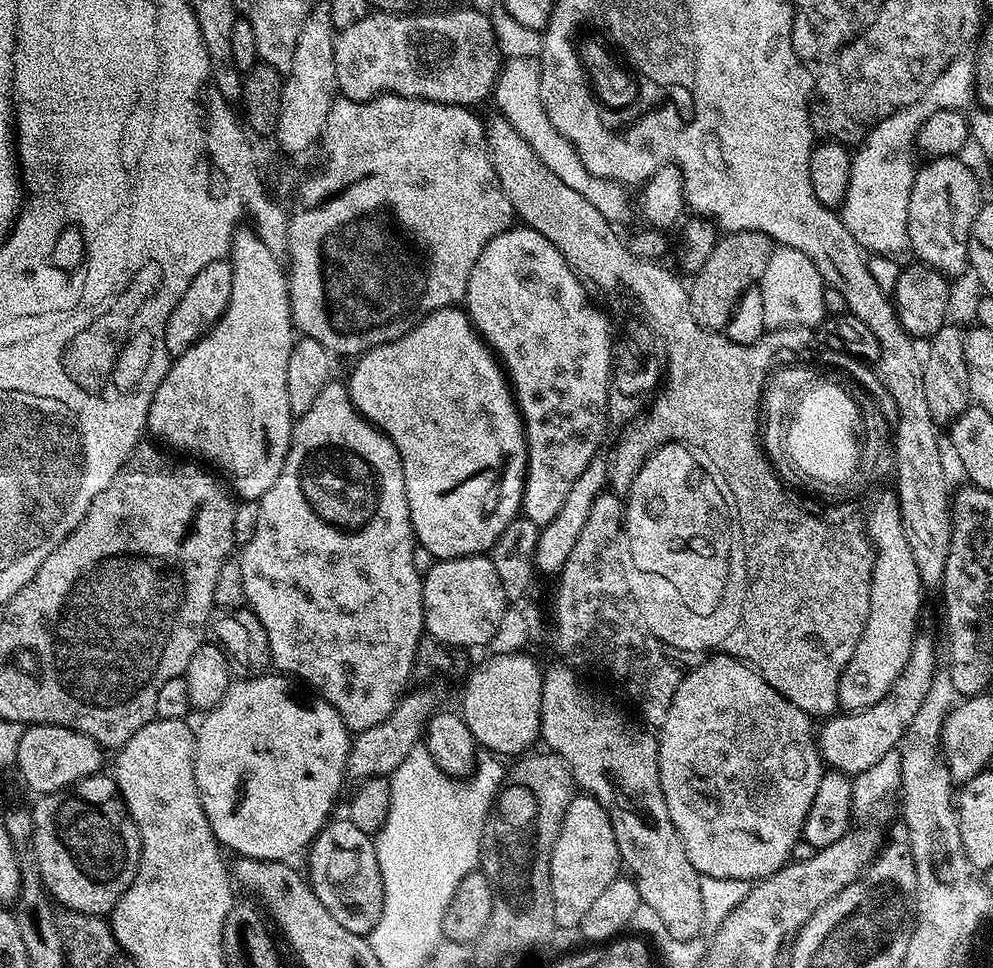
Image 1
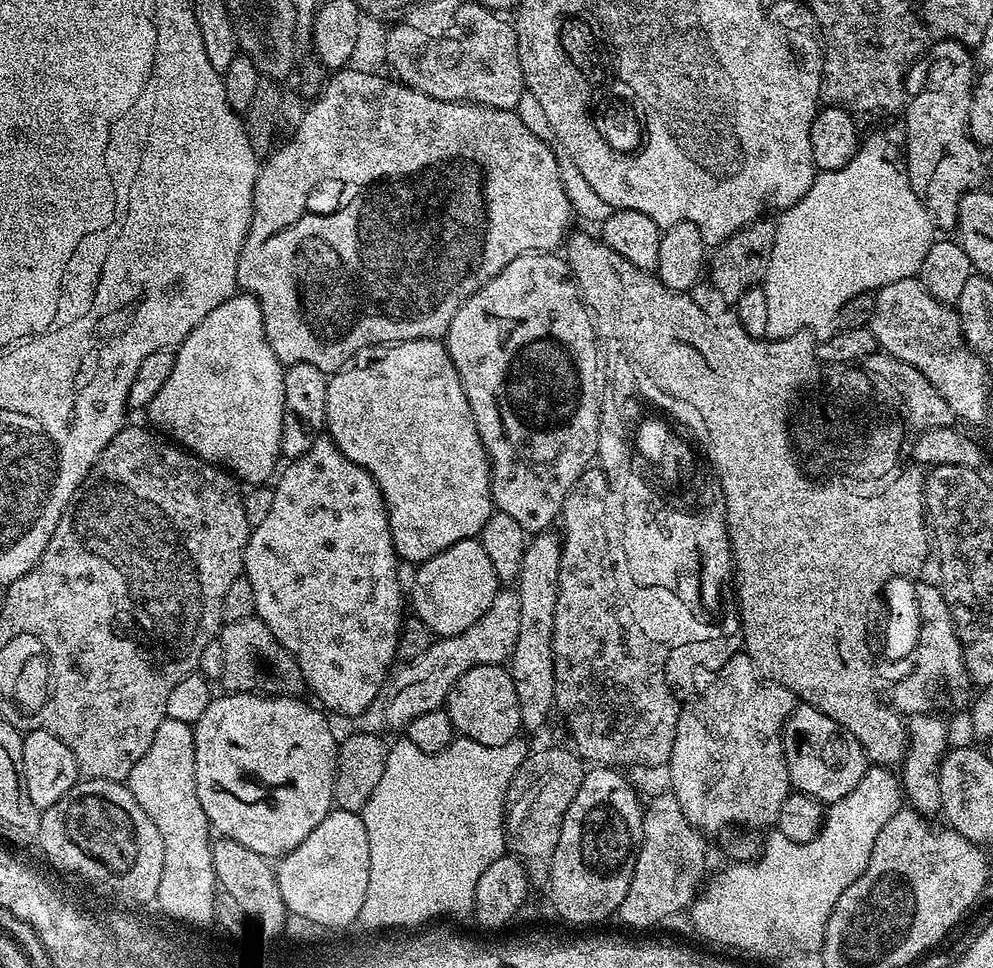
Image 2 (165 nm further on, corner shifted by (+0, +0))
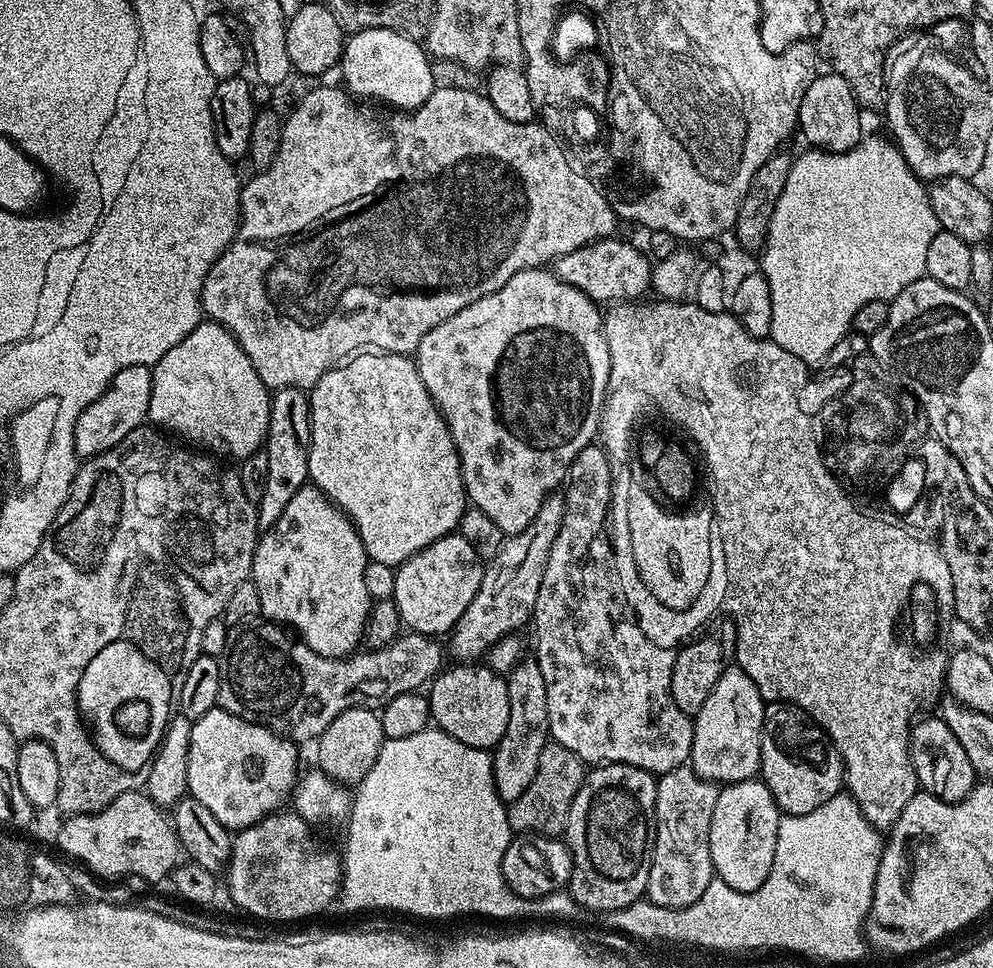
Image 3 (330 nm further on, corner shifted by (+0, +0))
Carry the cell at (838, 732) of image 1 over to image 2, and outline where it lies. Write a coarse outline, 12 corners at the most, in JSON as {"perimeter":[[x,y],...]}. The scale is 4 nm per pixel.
{"perimeter":[[797,703],[782,735],[789,785],[825,806],[870,766],[834,718]]}

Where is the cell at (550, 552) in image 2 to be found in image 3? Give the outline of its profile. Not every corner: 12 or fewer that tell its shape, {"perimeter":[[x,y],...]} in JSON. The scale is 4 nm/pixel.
{"perimeter":[[534,658],[507,673],[510,722],[492,752],[500,799],[522,798],[550,743]]}

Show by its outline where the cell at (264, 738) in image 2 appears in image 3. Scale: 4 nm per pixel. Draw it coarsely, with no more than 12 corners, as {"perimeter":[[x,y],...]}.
{"perimeter":[[215,707],[192,721],[188,792],[229,830],[291,797],[297,745]]}

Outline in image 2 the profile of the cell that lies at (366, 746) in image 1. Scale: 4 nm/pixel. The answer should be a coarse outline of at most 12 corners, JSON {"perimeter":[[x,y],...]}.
{"perimeter":[[496,593],[470,630],[433,639],[395,669],[385,722],[404,730],[444,708],[474,666],[518,642],[518,594]]}

